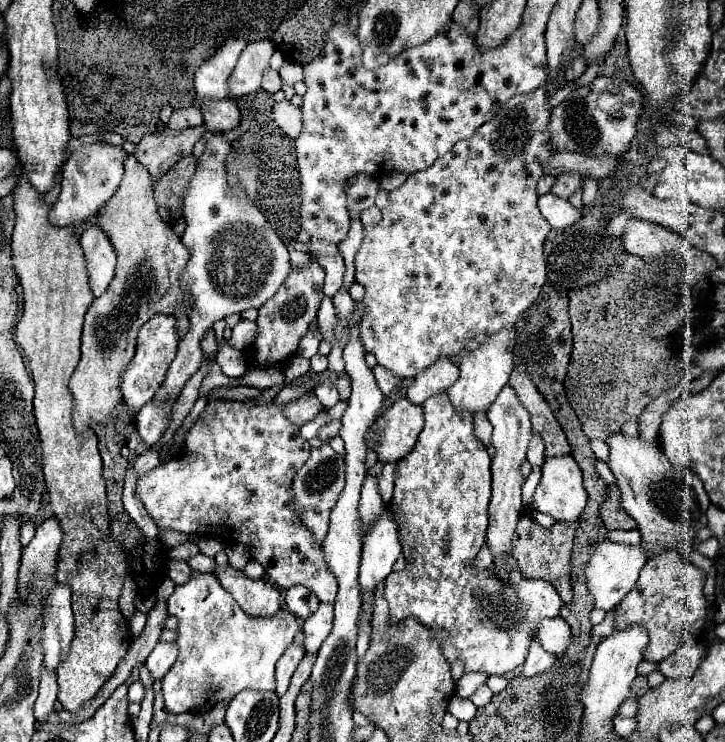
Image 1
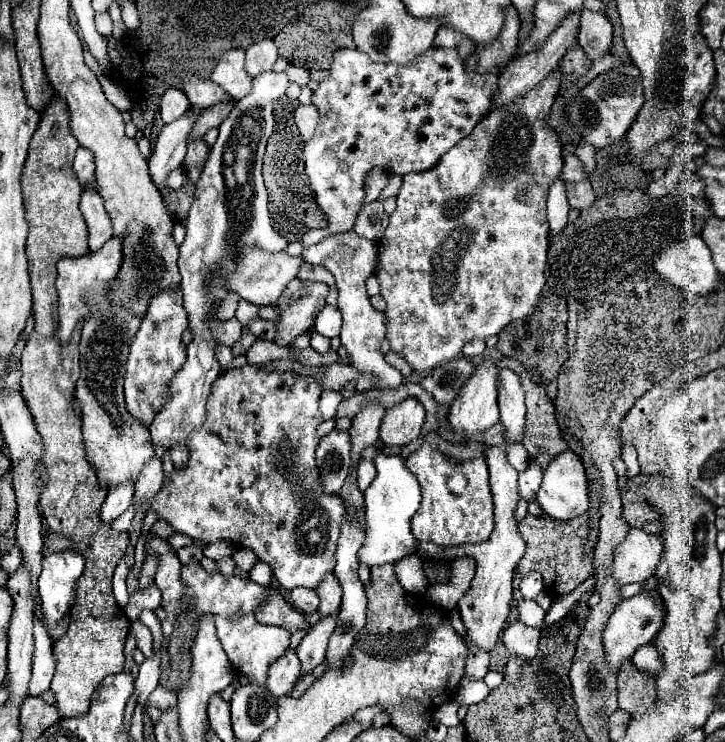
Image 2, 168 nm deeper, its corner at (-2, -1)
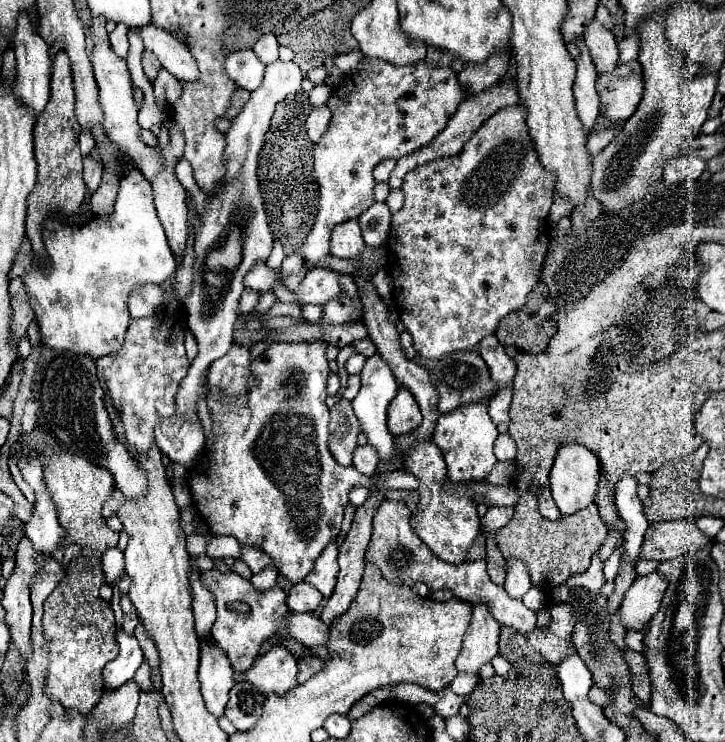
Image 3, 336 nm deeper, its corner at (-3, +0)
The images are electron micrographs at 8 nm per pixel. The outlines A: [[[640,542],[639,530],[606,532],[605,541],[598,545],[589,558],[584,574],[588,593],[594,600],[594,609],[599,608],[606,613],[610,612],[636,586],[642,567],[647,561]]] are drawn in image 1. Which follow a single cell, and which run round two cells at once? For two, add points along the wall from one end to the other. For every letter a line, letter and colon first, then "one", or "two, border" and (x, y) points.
A: two, border (605, 541), (622, 543), (639, 545)

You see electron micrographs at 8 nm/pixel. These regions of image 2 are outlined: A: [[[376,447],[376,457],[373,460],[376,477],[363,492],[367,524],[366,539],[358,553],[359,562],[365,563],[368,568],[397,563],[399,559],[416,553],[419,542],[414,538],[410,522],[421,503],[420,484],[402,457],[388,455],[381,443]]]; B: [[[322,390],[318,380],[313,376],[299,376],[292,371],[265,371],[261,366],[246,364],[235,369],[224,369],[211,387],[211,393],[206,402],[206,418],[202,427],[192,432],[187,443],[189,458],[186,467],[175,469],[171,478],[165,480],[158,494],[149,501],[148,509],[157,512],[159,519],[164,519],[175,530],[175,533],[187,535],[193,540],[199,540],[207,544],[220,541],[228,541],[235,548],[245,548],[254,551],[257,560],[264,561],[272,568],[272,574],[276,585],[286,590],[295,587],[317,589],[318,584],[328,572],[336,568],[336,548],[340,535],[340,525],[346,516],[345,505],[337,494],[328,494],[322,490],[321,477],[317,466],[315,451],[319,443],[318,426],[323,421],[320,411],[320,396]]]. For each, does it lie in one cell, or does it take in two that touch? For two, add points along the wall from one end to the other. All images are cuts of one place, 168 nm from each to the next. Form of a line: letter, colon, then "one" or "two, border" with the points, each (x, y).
A: one
B: one

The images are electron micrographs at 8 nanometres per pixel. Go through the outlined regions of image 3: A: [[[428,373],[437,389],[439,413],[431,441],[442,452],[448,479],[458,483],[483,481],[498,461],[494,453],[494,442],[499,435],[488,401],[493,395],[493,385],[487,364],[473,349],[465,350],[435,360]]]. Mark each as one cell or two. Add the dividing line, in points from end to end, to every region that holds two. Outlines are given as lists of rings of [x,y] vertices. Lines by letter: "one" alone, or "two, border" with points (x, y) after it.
A: two, border (487, 399), (470, 401), (439, 414)

